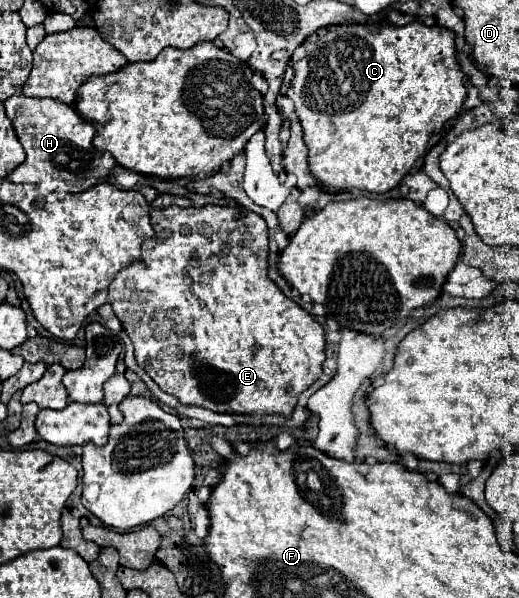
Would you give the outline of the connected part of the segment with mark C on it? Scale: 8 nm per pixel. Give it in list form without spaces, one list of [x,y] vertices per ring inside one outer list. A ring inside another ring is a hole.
[[[413,21],[409,25],[397,27],[397,25],[381,25],[381,23],[363,23],[363,25],[333,25],[333,27],[325,27],[317,33],[313,33],[305,43],[303,43],[307,55],[299,61],[293,63],[293,71],[295,77],[291,81],[291,87],[287,91],[287,97],[295,103],[295,113],[303,125],[303,139],[305,145],[309,147],[309,169],[313,173],[315,179],[321,181],[321,185],[337,189],[337,191],[347,191],[347,189],[363,189],[369,193],[385,193],[393,187],[399,185],[399,181],[411,171],[413,163],[417,161],[417,157],[421,157],[427,149],[427,141],[431,139],[431,135],[435,131],[441,131],[443,125],[457,117],[463,111],[463,101],[467,95],[467,89],[463,85],[463,73],[461,67],[457,63],[455,33],[451,29],[445,27],[427,27],[419,21]]]

